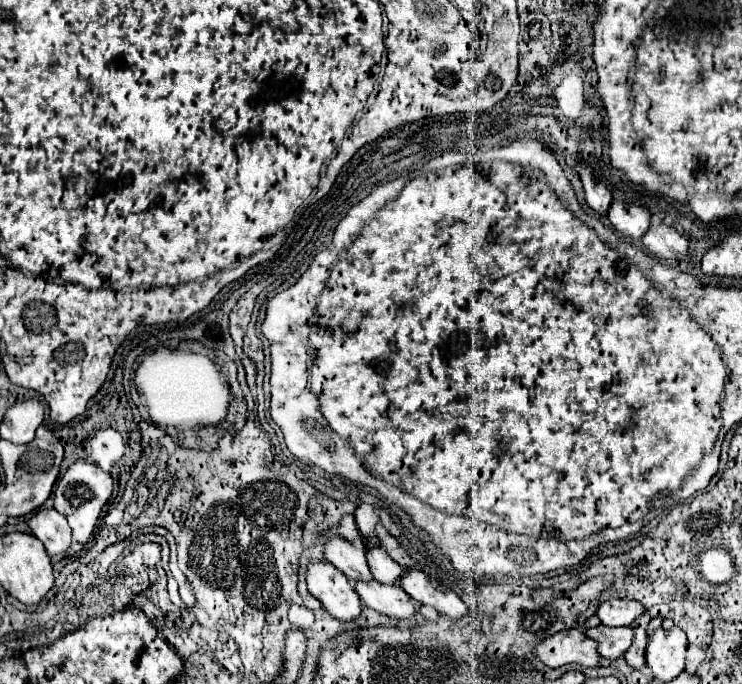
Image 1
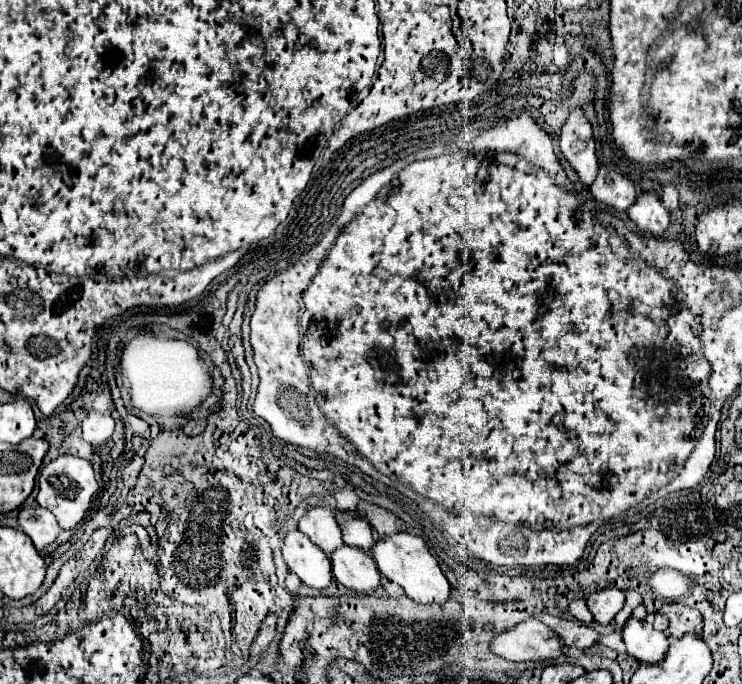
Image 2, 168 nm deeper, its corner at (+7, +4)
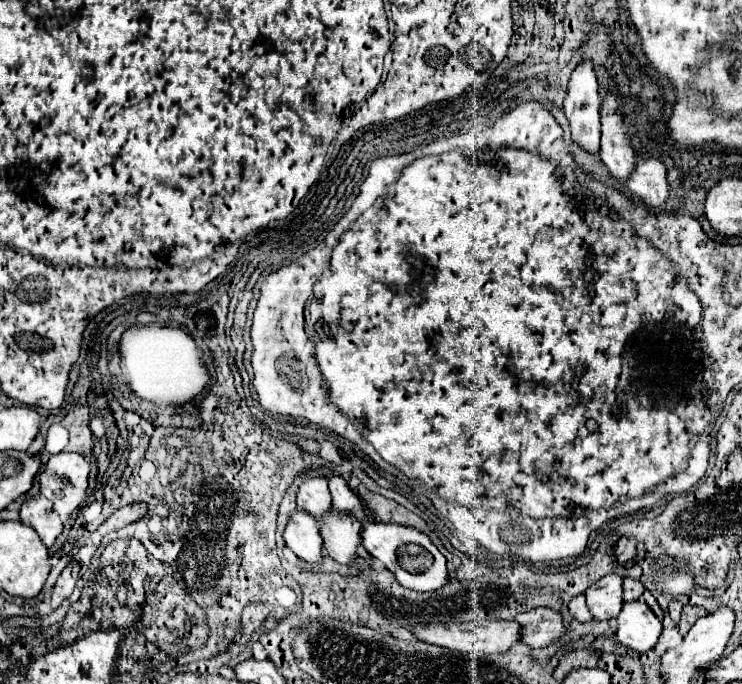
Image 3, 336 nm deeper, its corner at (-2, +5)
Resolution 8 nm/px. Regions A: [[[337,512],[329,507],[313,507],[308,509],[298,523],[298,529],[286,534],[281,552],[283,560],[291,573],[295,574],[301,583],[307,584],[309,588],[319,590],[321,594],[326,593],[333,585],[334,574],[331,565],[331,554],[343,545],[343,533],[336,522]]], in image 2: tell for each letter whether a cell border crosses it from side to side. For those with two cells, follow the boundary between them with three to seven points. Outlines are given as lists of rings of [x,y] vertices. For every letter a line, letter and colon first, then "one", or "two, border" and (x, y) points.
A: two, border (298, 530), (314, 543), (329, 557)

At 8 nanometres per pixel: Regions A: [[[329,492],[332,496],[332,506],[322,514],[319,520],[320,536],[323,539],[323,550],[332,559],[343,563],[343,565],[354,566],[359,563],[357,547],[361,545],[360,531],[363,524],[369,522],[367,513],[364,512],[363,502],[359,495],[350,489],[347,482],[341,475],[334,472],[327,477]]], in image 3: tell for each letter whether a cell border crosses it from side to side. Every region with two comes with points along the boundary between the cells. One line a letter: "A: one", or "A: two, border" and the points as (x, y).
A: two, border (332, 506), (351, 512), (362, 524)

